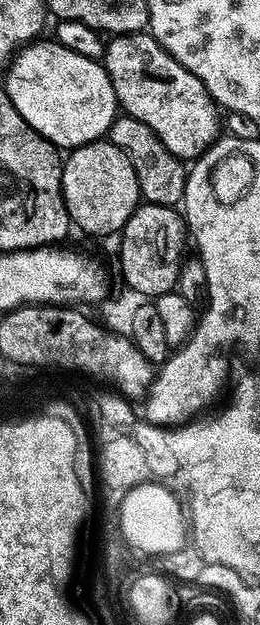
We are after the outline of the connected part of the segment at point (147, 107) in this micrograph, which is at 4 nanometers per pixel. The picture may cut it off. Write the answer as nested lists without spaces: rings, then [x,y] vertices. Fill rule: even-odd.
[[[150,32],[112,36],[106,42],[101,64],[113,83],[120,110],[128,117],[141,119],[184,163],[194,162],[220,136],[221,113],[201,79],[181,67]]]

